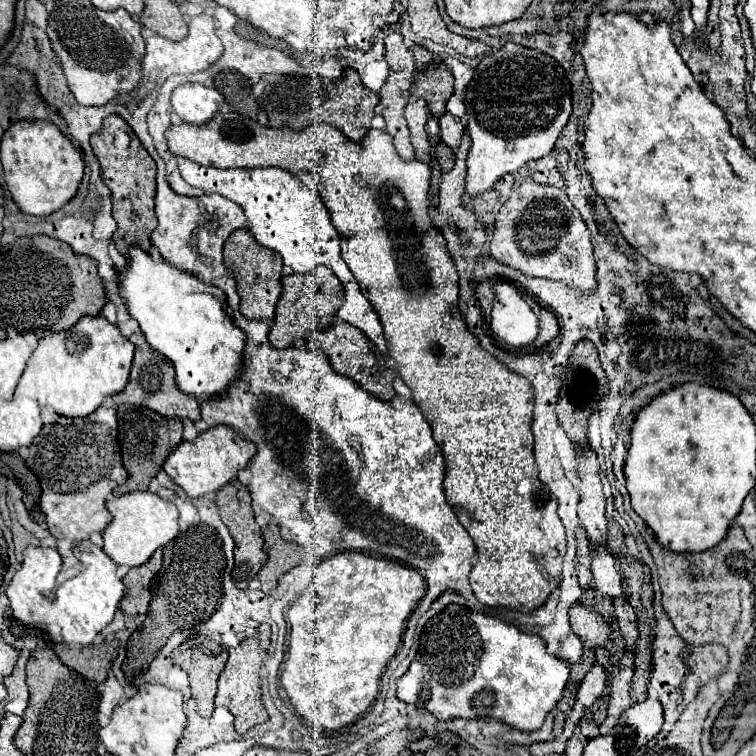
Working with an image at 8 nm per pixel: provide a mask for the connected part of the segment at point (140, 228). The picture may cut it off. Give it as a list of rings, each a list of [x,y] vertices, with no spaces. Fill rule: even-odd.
[[[116,114],[104,118],[102,130],[96,132],[90,140],[92,150],[100,162],[102,178],[112,192],[112,216],[118,222],[118,230],[112,240],[120,254],[128,252],[130,244],[136,244],[144,250],[150,246],[150,232],[156,228],[154,214],[154,194],[156,194],[156,164],[150,160],[148,152],[142,148],[140,140],[132,128]]]

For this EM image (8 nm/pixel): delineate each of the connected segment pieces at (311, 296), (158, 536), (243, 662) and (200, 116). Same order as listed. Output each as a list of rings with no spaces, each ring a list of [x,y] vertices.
[[[332,270],[328,274],[312,276],[312,274],[290,274],[282,276],[282,294],[276,306],[276,316],[268,332],[268,340],[274,348],[282,350],[292,346],[294,340],[304,338],[314,330],[324,330],[334,324],[334,316],[344,302],[344,286],[334,276]]]
[[[128,492],[106,502],[106,508],[114,520],[102,532],[104,552],[116,562],[126,566],[144,564],[156,548],[164,548],[172,538],[178,536],[178,510],[170,500],[160,498],[158,494],[146,492]]]
[[[264,624],[254,632],[254,636],[242,640],[240,644],[231,644],[228,648],[228,660],[222,674],[220,674],[222,678],[218,680],[216,706],[226,706],[234,714],[234,728],[236,728],[238,734],[244,734],[254,724],[260,724],[260,722],[268,720],[266,708],[262,704],[261,679],[259,676],[263,662],[268,656],[268,646],[270,646],[270,628]]]
[[[194,82],[176,86],[170,96],[170,102],[172,102],[174,112],[184,122],[190,122],[190,124],[208,122],[226,104],[224,96],[218,90],[206,88],[202,84],[194,84]]]

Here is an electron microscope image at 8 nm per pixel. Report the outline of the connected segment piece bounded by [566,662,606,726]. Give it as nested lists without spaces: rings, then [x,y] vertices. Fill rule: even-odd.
[[[594,662],[576,692],[576,702],[574,702],[572,712],[568,714],[568,722],[566,722],[568,726],[578,724],[578,720],[584,716],[584,710],[588,710],[596,702],[596,698],[602,696],[604,686],[606,686],[606,668],[598,662]]]

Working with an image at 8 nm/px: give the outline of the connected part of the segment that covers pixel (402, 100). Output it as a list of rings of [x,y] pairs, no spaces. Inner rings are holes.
[[[388,44],[386,62],[390,66],[390,76],[380,88],[380,108],[386,120],[386,132],[394,138],[394,146],[404,160],[414,160],[414,148],[410,144],[410,132],[406,126],[406,118],[402,114],[408,98],[410,84],[413,82],[414,56],[410,50],[400,50],[398,44]]]

